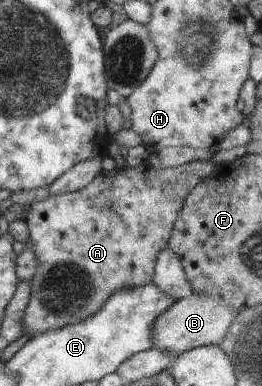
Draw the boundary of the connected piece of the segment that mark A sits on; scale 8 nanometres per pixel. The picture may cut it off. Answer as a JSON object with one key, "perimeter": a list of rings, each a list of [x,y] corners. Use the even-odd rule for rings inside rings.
{"perimeter":[[[203,160],[191,163],[176,168],[167,168],[158,170],[151,167],[147,161],[137,165],[134,168],[125,170],[112,170],[100,171],[89,185],[86,185],[83,189],[77,192],[68,192],[67,194],[51,195],[44,201],[31,204],[31,211],[28,213],[26,224],[29,230],[29,241],[33,245],[33,251],[36,255],[36,268],[34,276],[30,279],[31,283],[31,299],[28,305],[28,309],[25,313],[25,333],[30,337],[39,336],[42,333],[49,330],[55,330],[64,328],[65,326],[72,326],[83,323],[86,319],[89,319],[92,315],[95,315],[101,308],[107,304],[108,299],[117,292],[125,290],[126,288],[141,288],[149,284],[154,276],[154,269],[156,266],[156,259],[158,253],[166,248],[174,223],[177,217],[179,217],[180,209],[183,207],[186,197],[191,193],[191,190],[206,177],[209,177],[214,172],[217,166],[213,160]]]}

